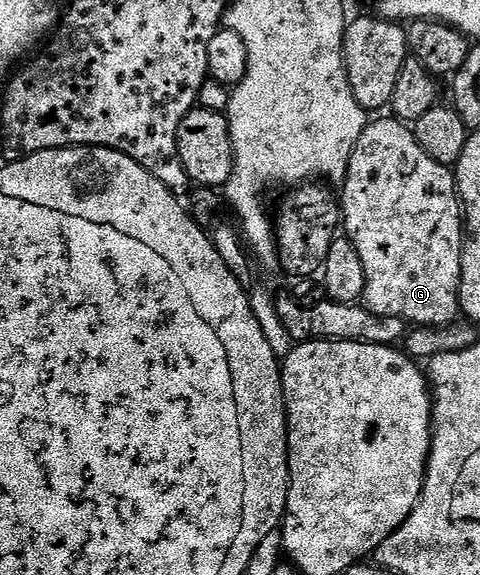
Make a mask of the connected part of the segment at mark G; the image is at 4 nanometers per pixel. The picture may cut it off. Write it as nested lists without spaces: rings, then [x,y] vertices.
[[[393,117],[367,122],[360,141],[356,141],[356,149],[350,158],[350,164],[346,170],[346,177],[340,184],[340,210],[342,212],[341,226],[344,228],[345,238],[356,245],[360,253],[360,261],[364,261],[364,277],[366,278],[366,293],[364,305],[372,313],[384,317],[400,317],[407,324],[420,327],[445,327],[459,318],[458,290],[460,289],[460,277],[462,276],[462,249],[464,246],[464,208],[458,197],[458,185],[456,175],[451,168],[440,165],[420,149],[413,130],[407,124],[399,123]]]

